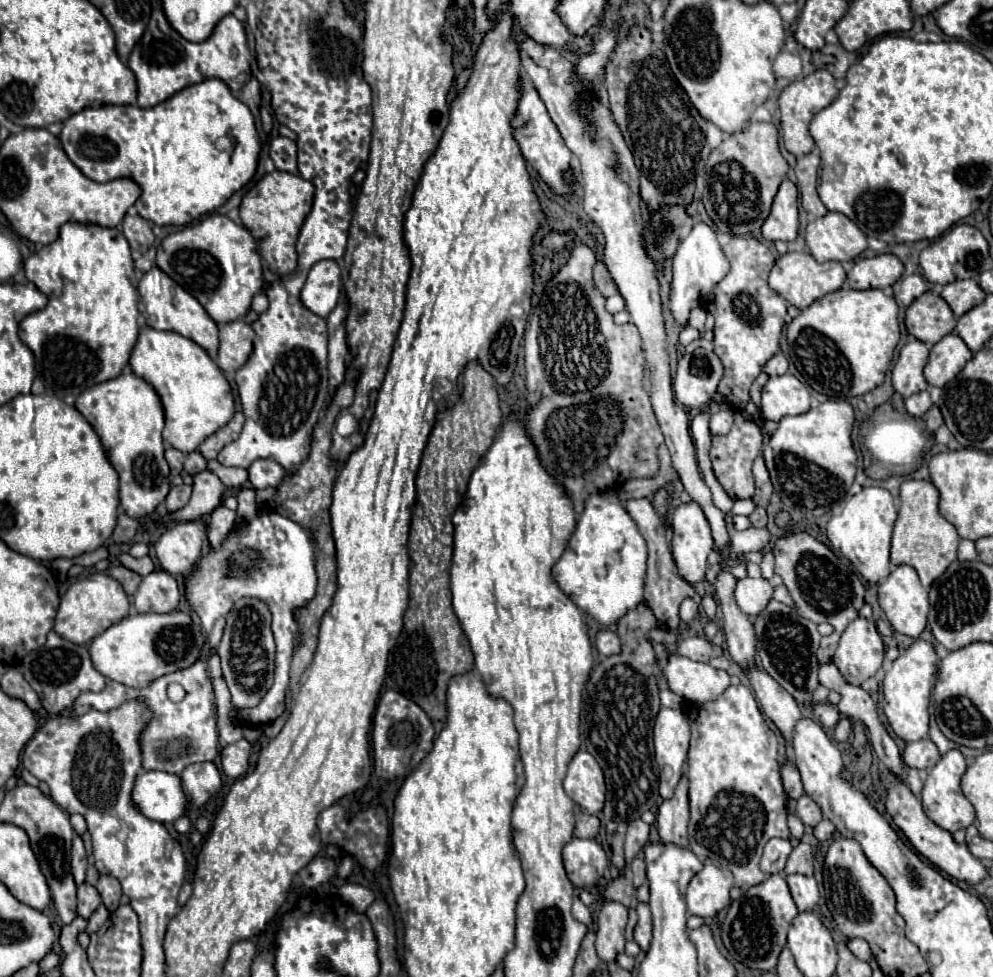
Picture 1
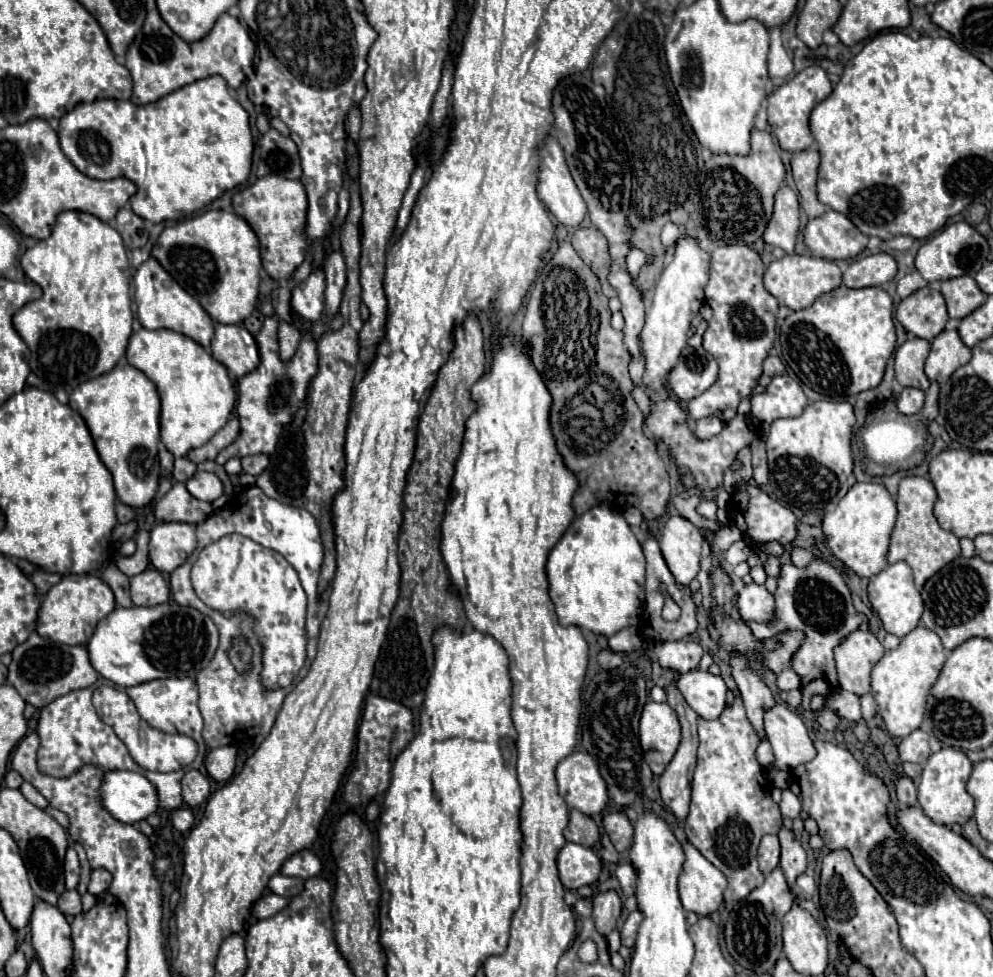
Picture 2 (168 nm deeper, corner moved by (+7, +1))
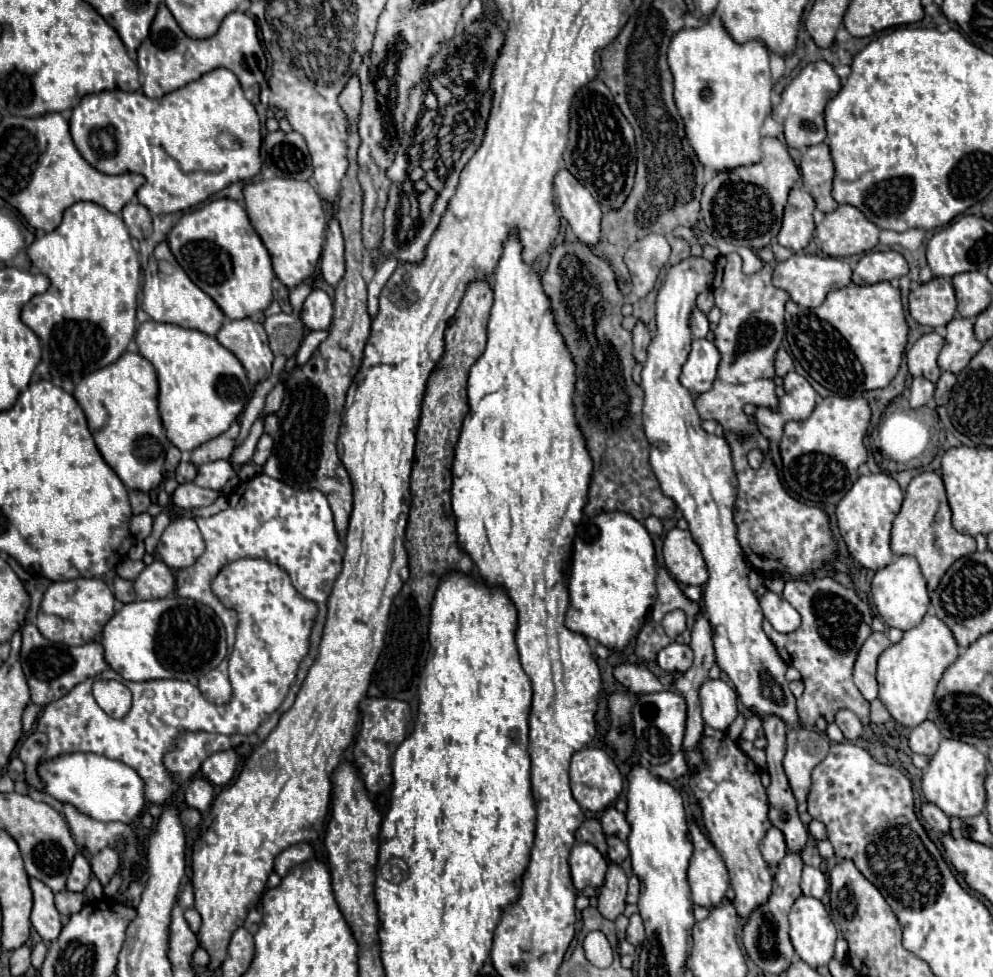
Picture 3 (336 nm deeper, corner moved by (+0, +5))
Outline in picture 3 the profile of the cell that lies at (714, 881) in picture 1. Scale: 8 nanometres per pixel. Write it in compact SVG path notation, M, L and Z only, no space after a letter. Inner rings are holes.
M696 824L690 826L690 836L694 844L694 854L688 868L692 902L704 908L714 908L726 898L726 890L730 888L730 876L724 860Z

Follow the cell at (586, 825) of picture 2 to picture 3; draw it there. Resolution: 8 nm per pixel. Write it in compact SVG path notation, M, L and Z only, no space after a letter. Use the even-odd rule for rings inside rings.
M586 818L576 832L576 838L578 838L578 842L590 842L602 854L606 854L606 836L604 836L602 826L596 818Z

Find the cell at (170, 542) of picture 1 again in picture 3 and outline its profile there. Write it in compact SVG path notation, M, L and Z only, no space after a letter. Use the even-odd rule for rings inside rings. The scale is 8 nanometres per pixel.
M188 514L172 520L166 526L156 548L160 560L166 562L166 566L170 566L172 570L192 566L202 554L202 550L204 550L202 534L194 518Z

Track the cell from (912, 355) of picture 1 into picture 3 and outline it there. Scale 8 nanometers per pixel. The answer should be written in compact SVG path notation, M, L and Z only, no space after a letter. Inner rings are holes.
M938 332L924 334L914 342L914 346L906 352L906 362L908 370L912 376L922 376L930 378L930 382L938 382L942 370L936 364L936 358L942 350L944 338Z

